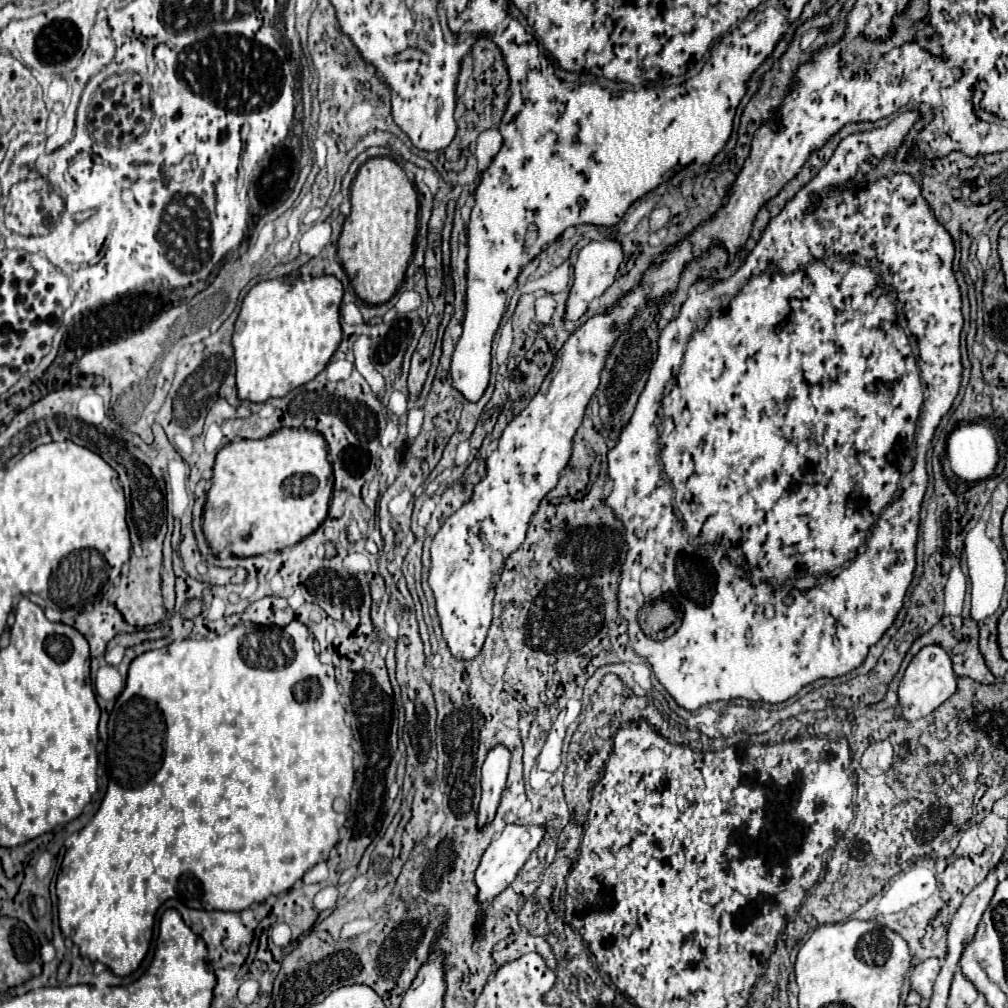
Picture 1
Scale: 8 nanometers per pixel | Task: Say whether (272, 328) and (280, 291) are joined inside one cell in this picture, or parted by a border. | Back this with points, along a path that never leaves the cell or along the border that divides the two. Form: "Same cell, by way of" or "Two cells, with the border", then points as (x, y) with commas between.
Same cell, by way of (275, 310)

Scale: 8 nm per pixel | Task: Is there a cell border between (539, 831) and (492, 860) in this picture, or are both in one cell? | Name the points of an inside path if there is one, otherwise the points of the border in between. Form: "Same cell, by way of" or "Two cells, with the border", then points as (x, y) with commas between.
Same cell, by way of (529, 845)

